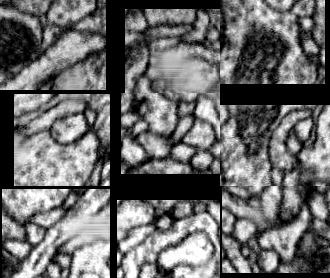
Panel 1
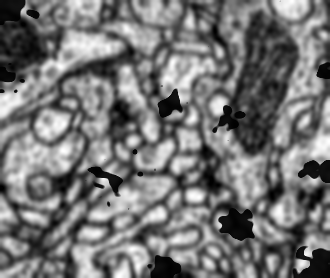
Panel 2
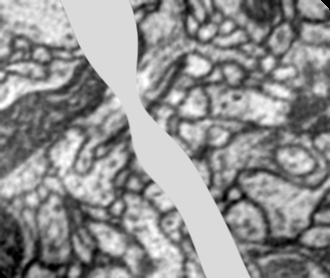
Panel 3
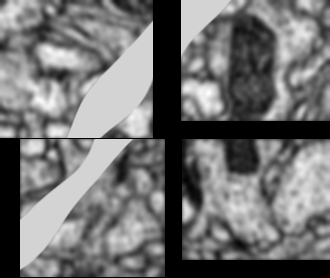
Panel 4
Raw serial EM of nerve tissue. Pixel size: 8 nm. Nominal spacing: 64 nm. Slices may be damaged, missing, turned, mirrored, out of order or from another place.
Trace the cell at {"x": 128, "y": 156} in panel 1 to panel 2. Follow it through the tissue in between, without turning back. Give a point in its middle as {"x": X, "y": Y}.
{"x": 121, "y": 153}

